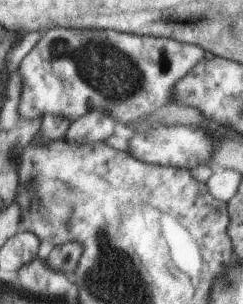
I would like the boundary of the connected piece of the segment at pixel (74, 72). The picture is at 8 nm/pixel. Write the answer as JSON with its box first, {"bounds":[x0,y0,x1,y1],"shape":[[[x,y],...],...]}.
{"bounds":[20,27,204,128],"shape":[[[57,27],[48,30],[44,36],[44,39],[36,45],[36,47],[28,54],[28,57],[22,62],[20,71],[24,75],[24,95],[22,95],[22,103],[20,103],[20,113],[26,117],[26,119],[40,119],[50,114],[60,115],[60,117],[68,117],[72,121],[78,121],[81,119],[84,113],[90,112],[90,109],[102,109],[102,111],[108,111],[119,125],[129,126],[137,128],[138,119],[147,117],[152,111],[157,111],[164,105],[170,105],[174,102],[174,85],[177,85],[178,81],[181,81],[185,76],[188,76],[192,72],[198,63],[204,60],[204,51],[201,46],[186,44],[185,42],[176,41],[176,39],[168,37],[154,37],[148,35],[134,35],[130,33],[119,32],[112,29],[68,29],[63,27]]]}

